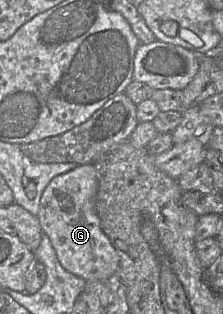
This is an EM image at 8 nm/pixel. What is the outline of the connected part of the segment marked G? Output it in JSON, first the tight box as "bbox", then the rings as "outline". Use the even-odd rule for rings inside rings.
{"bbox":[38,162,119,282],"outline":[[[98,162],[77,165],[49,182],[38,213],[41,229],[49,237],[62,267],[86,282],[114,280],[119,267],[119,256],[103,232],[96,212],[98,186]]]}

